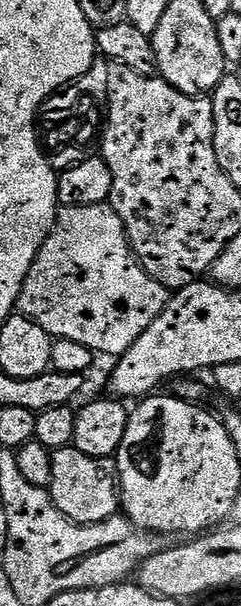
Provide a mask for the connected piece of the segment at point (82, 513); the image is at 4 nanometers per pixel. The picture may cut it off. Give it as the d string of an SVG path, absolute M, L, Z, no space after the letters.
M74 447L54 450L53 483L49 490L53 503L66 517L79 525L99 526L102 521L116 516L121 509L119 474L110 457L90 457Z

